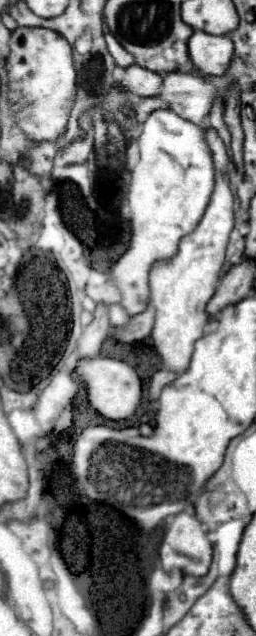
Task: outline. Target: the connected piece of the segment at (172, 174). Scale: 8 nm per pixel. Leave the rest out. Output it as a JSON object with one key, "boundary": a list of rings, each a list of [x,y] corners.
{"boundary":[[[155,110],[139,136],[139,162],[133,168],[127,196],[131,208],[131,242],[107,270],[113,284],[121,290],[121,306],[131,316],[145,312],[149,304],[149,270],[153,262],[167,262],[177,254],[181,238],[197,228],[213,184],[213,158],[203,138],[203,128],[177,116],[173,110]]]}

